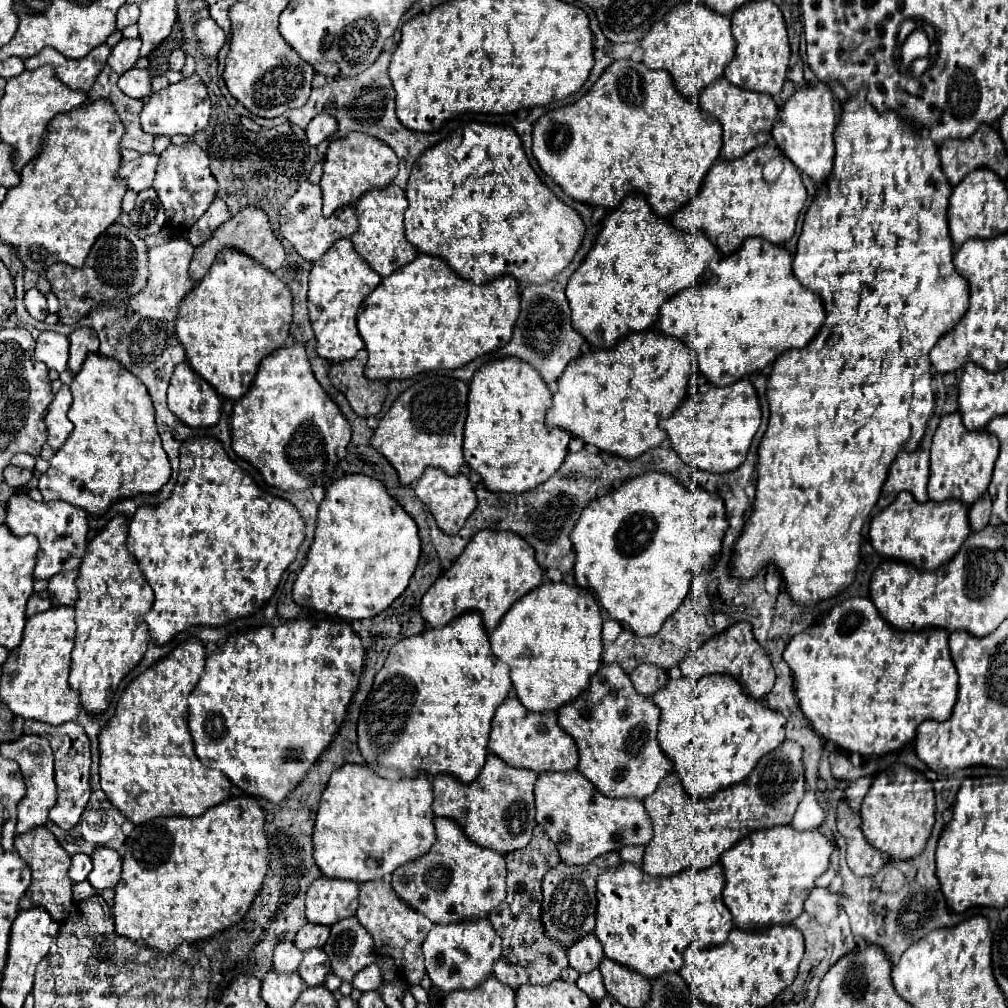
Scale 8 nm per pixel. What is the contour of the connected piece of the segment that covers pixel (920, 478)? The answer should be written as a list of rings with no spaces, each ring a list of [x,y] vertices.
[[[917,449],[913,453],[899,453],[889,467],[889,477],[883,485],[877,509],[885,509],[901,491],[909,491],[917,503],[925,503],[929,481],[929,451]]]

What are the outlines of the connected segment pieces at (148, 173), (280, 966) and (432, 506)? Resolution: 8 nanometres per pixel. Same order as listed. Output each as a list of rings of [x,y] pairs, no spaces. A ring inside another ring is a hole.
[[[147,153],[147,155],[139,155],[137,159],[129,161],[129,163],[121,163],[119,171],[117,171],[117,179],[125,179],[127,189],[133,191],[143,191],[149,189],[153,185],[155,179],[155,169],[157,169],[157,155],[155,153]]]
[[[279,943],[275,947],[273,957],[273,971],[279,973],[293,973],[299,969],[299,963],[303,959],[303,953],[293,943]]]
[[[429,467],[423,473],[423,477],[415,483],[415,493],[425,503],[425,507],[433,513],[433,517],[437,521],[437,527],[441,531],[445,531],[447,535],[457,535],[459,529],[469,519],[469,515],[473,513],[473,509],[477,507],[475,491],[473,491],[473,487],[471,487],[471,483],[469,483],[469,479],[465,475],[449,477],[441,469],[433,469],[433,467]]]

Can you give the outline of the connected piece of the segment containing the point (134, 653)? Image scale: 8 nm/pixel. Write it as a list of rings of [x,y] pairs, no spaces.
[[[123,515],[89,543],[79,567],[79,599],[75,601],[77,641],[71,659],[71,689],[79,691],[81,707],[89,715],[103,715],[121,679],[143,659],[149,645],[145,615],[153,605],[153,591],[147,587],[137,561],[127,549],[127,519]]]

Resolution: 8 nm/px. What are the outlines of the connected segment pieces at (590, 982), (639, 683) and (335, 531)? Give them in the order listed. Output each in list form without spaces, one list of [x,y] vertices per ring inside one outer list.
[[[595,969],[595,971],[587,973],[587,975],[581,975],[581,979],[577,979],[577,987],[583,989],[593,1003],[597,1003],[599,999],[605,999],[605,995],[607,995],[599,969]]]
[[[651,663],[639,665],[629,677],[631,677],[635,691],[643,697],[651,697],[659,687],[663,687],[669,681],[667,673],[661,667],[651,665]]]
[[[343,475],[325,493],[317,513],[315,541],[309,549],[307,563],[293,583],[291,597],[297,605],[321,611],[341,619],[369,619],[385,611],[409,585],[409,579],[417,567],[421,541],[417,525],[401,505],[387,493],[383,483],[367,475]]]

